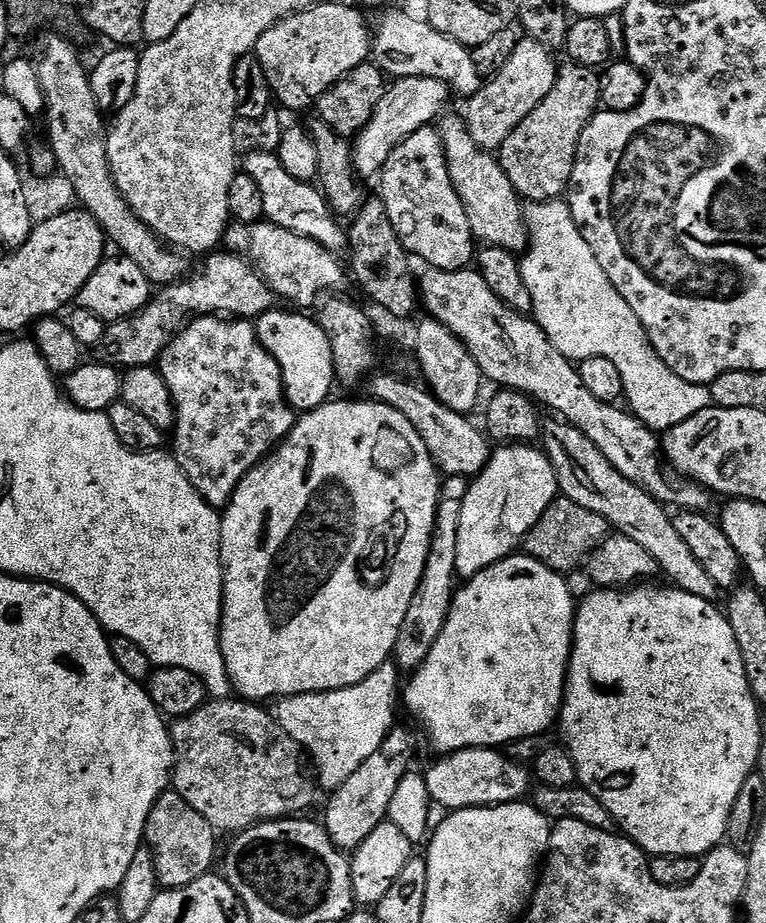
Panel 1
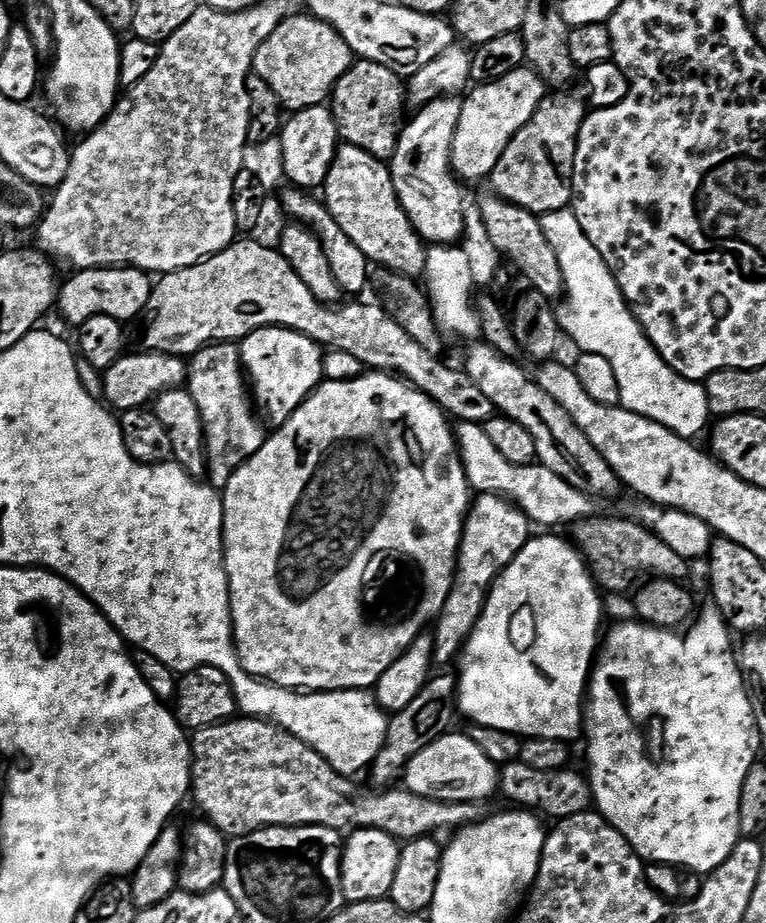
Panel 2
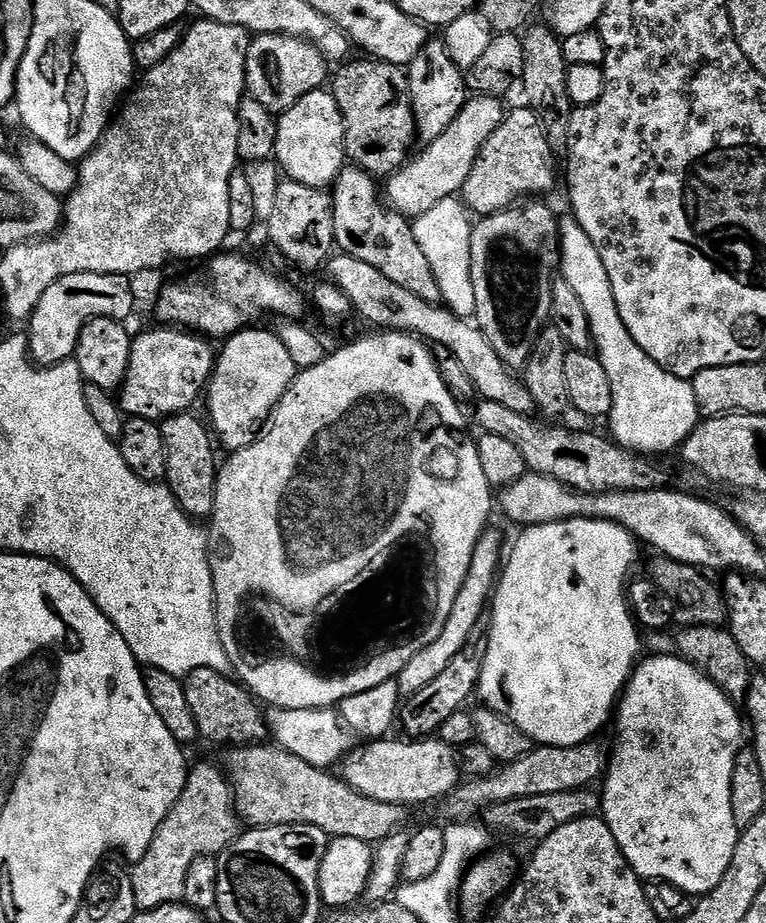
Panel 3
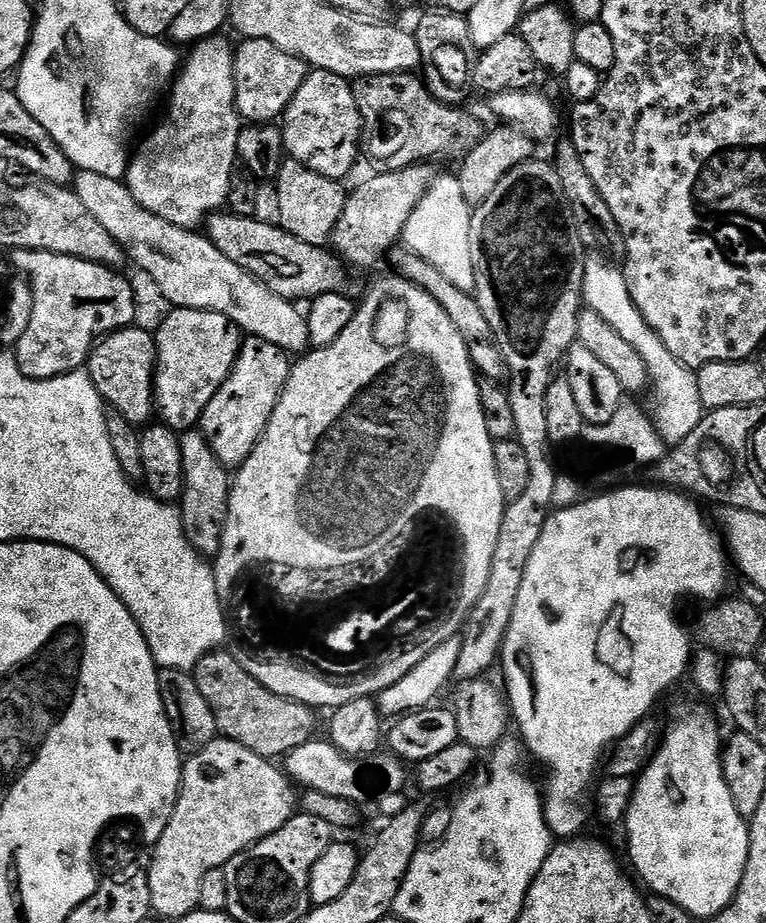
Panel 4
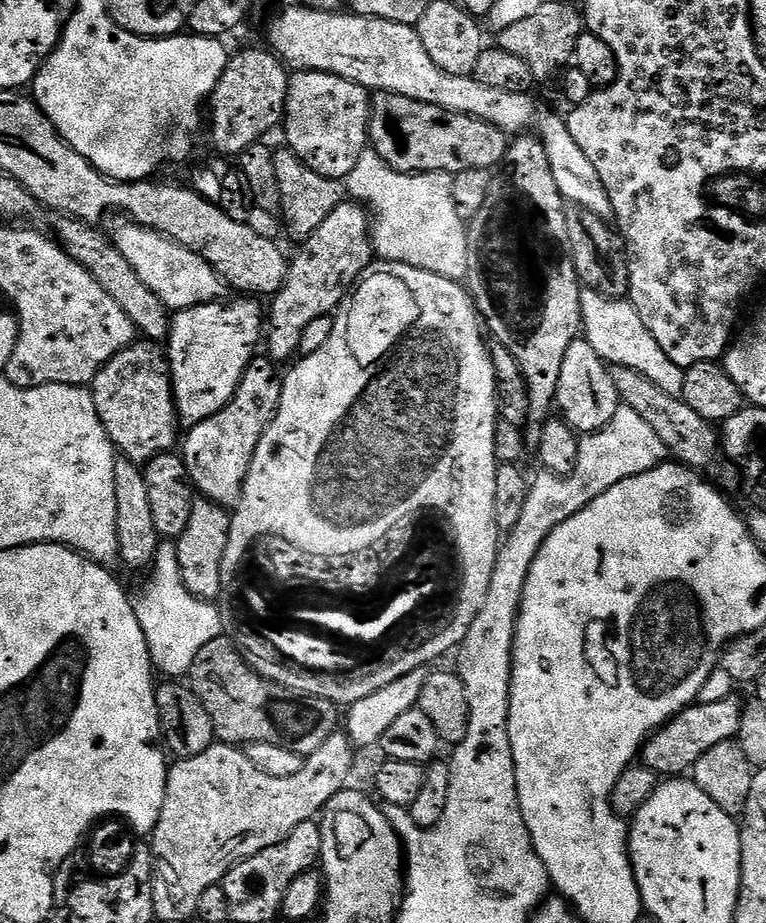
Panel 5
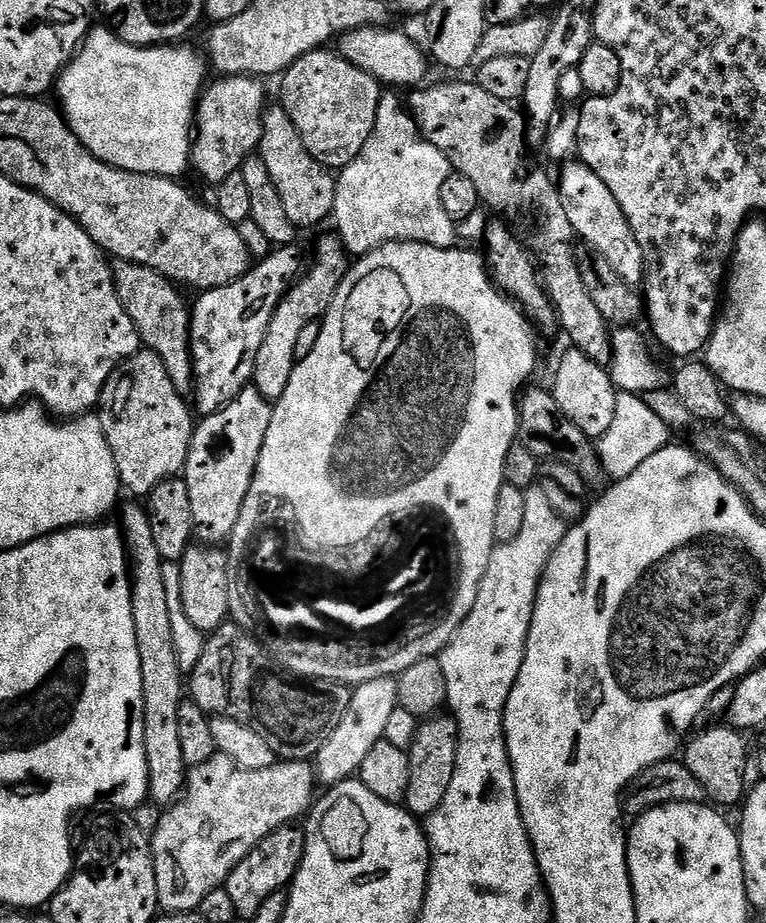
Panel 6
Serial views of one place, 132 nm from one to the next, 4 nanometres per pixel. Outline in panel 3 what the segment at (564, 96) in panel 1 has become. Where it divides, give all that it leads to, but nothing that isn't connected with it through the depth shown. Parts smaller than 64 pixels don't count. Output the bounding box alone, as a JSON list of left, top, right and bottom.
[462,108,556,217]

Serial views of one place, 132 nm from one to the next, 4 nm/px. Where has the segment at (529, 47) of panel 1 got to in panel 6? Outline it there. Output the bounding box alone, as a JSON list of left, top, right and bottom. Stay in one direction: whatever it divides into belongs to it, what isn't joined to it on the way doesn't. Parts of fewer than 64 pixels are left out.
[252,234,350,402]

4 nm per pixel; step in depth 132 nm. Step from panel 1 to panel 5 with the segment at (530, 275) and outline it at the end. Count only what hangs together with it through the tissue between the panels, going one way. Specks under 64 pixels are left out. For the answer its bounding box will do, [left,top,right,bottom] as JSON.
[580,287,685,397]

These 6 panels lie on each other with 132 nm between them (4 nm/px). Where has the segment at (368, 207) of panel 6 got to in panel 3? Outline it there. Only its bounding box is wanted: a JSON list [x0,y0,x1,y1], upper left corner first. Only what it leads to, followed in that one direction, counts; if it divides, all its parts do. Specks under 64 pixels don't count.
[413,197,478,314]

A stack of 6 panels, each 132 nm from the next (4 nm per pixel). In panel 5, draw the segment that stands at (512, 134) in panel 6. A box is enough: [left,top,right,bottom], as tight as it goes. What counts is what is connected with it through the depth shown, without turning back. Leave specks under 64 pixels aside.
[368,92,510,173]

